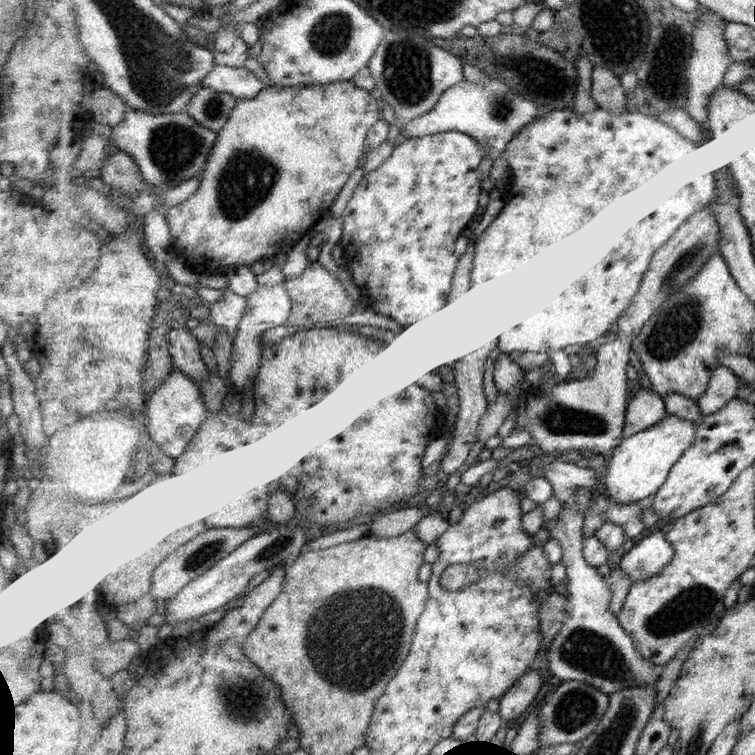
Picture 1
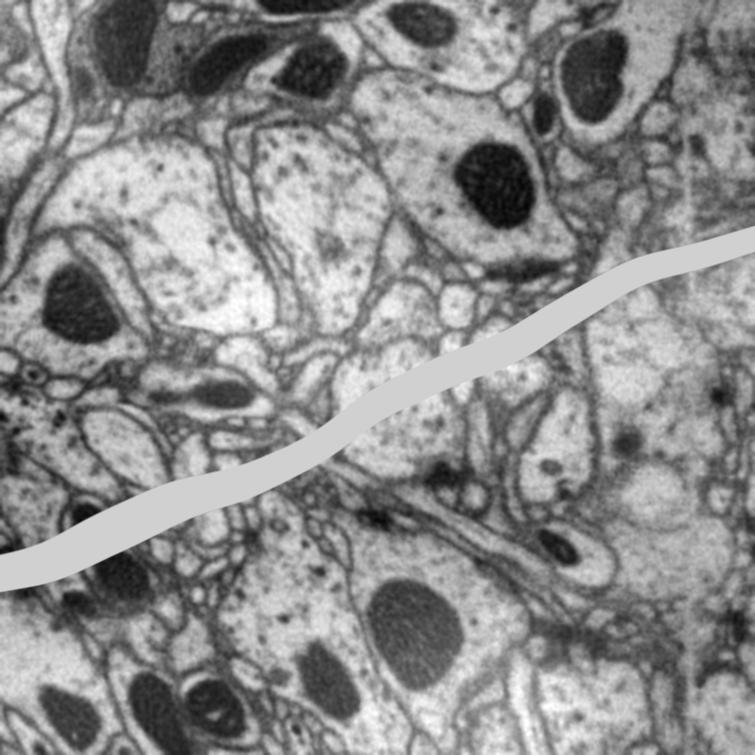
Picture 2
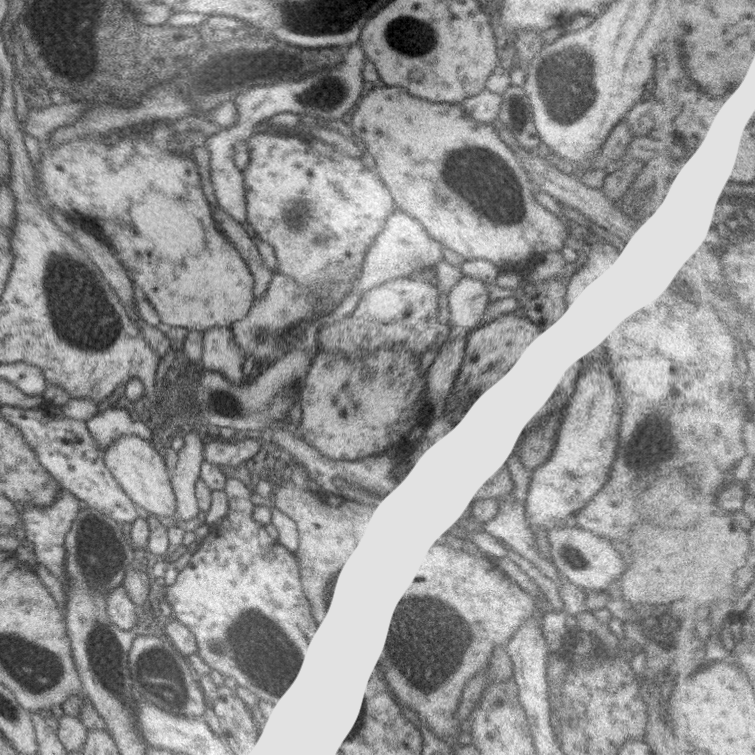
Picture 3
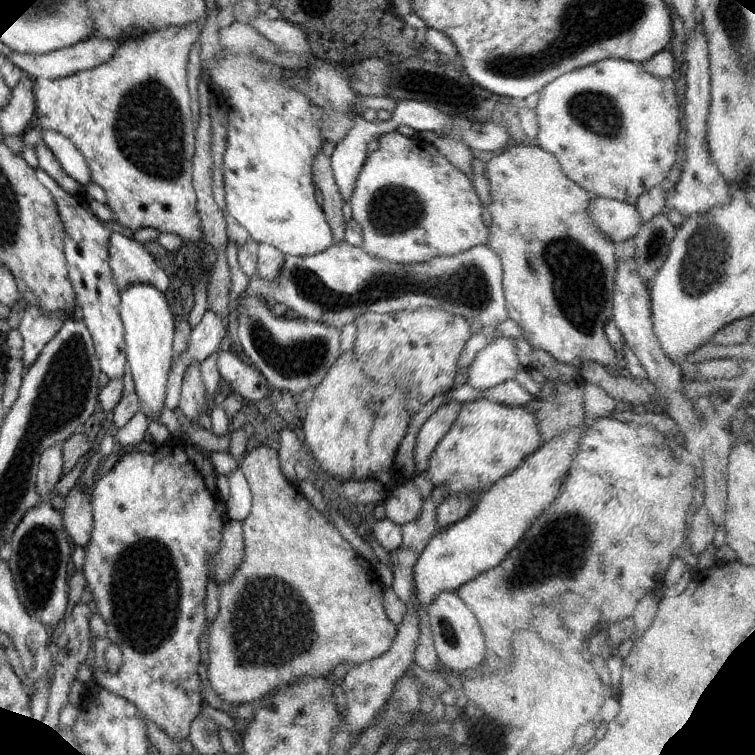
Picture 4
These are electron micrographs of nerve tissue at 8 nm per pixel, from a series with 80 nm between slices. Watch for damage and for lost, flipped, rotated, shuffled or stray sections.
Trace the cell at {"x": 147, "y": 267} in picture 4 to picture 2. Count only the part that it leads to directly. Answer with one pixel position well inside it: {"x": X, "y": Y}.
{"x": 106, "y": 395}

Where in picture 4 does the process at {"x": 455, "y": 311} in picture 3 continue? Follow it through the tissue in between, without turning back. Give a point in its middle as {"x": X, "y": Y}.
{"x": 495, "y": 362}

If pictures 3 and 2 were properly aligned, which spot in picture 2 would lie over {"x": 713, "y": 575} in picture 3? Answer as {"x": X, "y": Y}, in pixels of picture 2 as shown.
{"x": 709, "y": 573}

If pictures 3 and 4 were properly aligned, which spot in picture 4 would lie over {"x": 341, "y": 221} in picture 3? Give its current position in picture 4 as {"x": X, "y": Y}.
{"x": 430, "y": 232}

